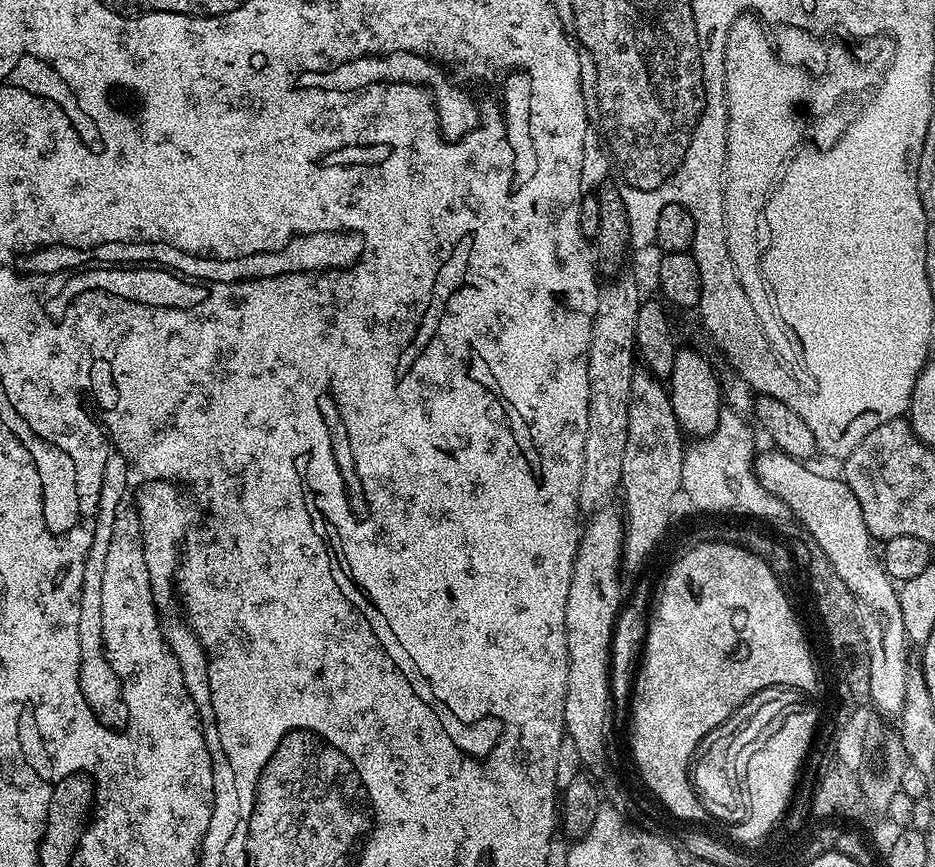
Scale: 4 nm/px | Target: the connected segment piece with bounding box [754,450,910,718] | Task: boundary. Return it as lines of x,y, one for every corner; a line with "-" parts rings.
779,450
757,451
754,467
758,482
771,496
779,498
799,525
805,528
818,546
830,558
839,578
854,594
858,622
866,638
870,654
870,704
884,716
899,717
906,698
906,678
910,661
910,641
903,625
897,585
884,572
881,557
872,549
874,538
862,518
862,506
854,498
854,490
839,476
823,476

